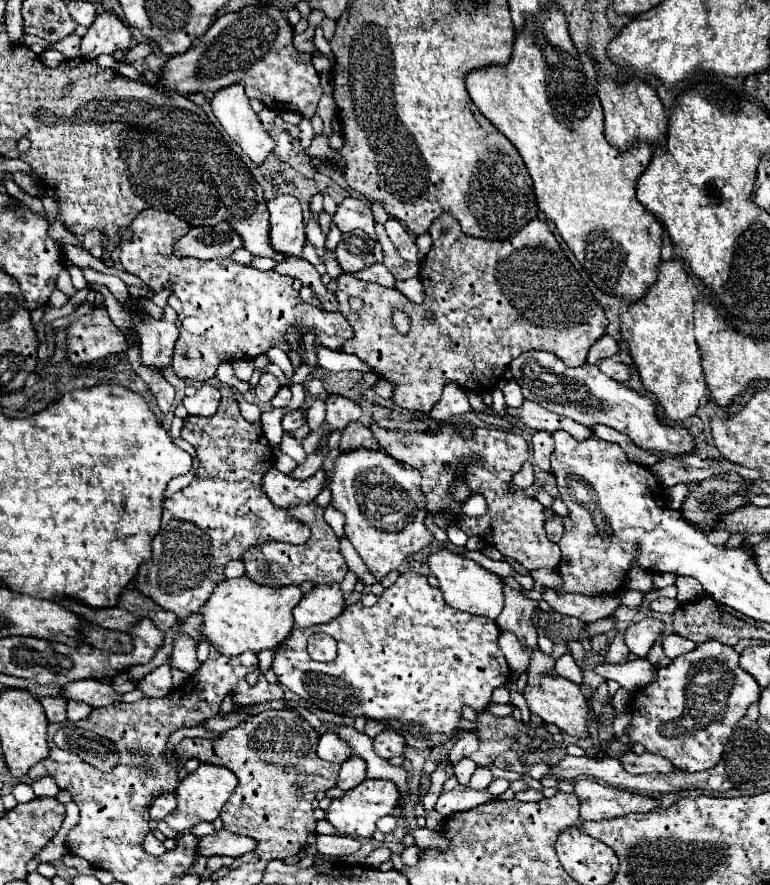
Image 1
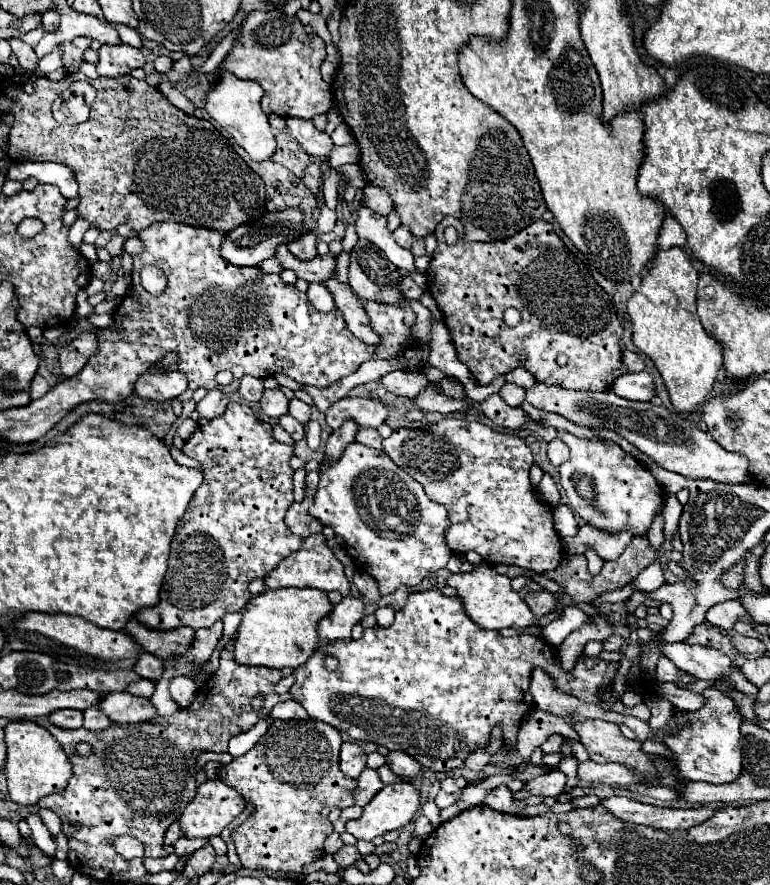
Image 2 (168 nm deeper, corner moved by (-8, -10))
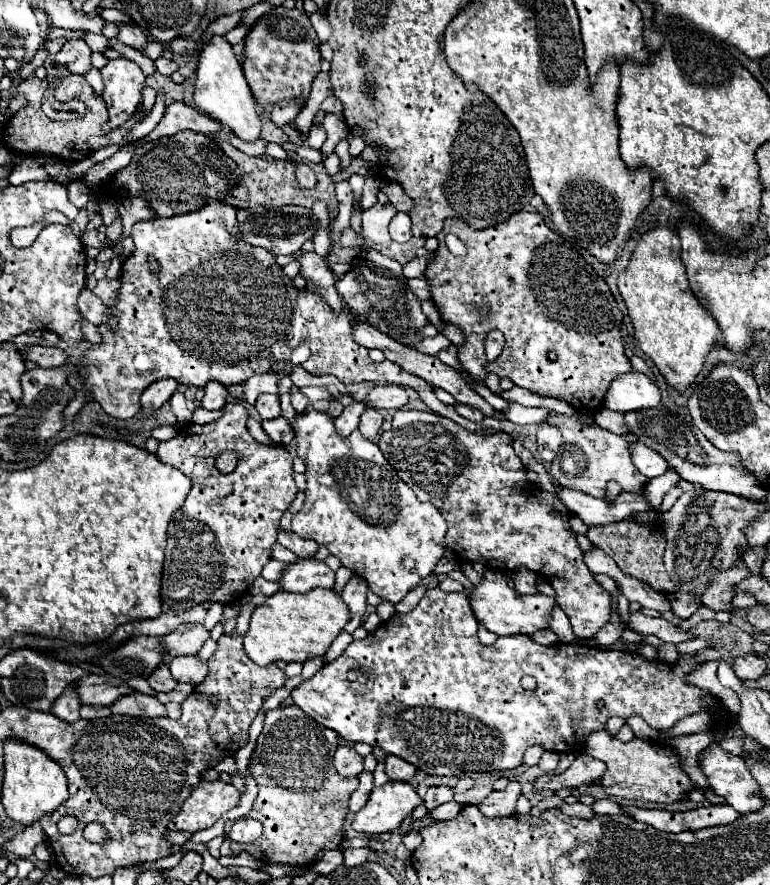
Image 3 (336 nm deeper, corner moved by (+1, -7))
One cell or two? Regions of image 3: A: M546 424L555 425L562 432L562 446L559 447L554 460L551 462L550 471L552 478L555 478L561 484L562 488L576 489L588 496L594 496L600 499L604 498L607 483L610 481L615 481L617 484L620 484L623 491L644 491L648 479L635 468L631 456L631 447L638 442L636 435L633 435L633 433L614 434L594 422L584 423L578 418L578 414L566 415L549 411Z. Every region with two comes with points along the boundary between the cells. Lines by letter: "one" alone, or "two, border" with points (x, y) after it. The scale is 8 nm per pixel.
A: one

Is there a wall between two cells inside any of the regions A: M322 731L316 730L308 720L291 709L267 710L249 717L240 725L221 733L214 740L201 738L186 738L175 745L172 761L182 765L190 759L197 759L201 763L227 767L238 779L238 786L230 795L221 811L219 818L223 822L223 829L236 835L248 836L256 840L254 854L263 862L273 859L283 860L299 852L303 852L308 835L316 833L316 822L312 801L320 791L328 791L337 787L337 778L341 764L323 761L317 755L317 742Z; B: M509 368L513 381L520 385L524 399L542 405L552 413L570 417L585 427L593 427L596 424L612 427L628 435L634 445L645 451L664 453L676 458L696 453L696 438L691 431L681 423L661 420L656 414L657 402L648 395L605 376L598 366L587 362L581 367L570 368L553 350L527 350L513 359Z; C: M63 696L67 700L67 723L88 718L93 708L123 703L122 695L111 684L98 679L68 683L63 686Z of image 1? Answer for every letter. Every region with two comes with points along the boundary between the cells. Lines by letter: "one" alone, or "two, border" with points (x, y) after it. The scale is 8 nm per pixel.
A: one
B: one
C: two, border (67, 700), (80, 700), (93, 707)

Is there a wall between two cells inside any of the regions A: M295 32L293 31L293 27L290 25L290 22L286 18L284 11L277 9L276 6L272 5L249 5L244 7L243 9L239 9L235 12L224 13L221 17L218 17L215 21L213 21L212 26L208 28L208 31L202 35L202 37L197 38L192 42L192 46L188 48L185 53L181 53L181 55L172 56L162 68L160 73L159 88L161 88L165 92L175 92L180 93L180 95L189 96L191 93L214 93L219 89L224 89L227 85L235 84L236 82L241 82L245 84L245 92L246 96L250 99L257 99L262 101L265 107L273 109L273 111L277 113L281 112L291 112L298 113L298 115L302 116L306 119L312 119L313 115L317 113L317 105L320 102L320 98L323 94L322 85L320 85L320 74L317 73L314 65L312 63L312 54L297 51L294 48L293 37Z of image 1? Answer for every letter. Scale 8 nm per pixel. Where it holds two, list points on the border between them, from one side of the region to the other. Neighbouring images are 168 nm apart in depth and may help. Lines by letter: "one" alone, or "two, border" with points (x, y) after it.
A: one

